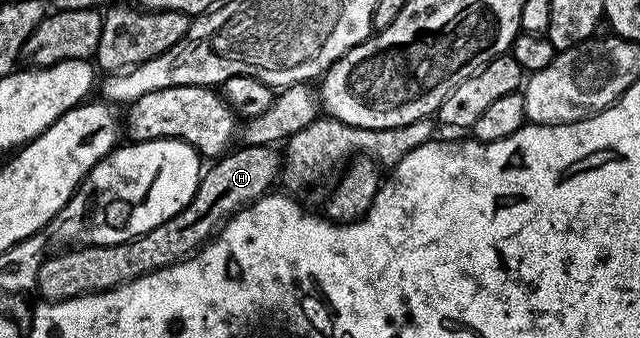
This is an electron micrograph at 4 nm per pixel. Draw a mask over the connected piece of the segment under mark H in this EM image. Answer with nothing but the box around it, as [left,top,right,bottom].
[37,145,281,301]

